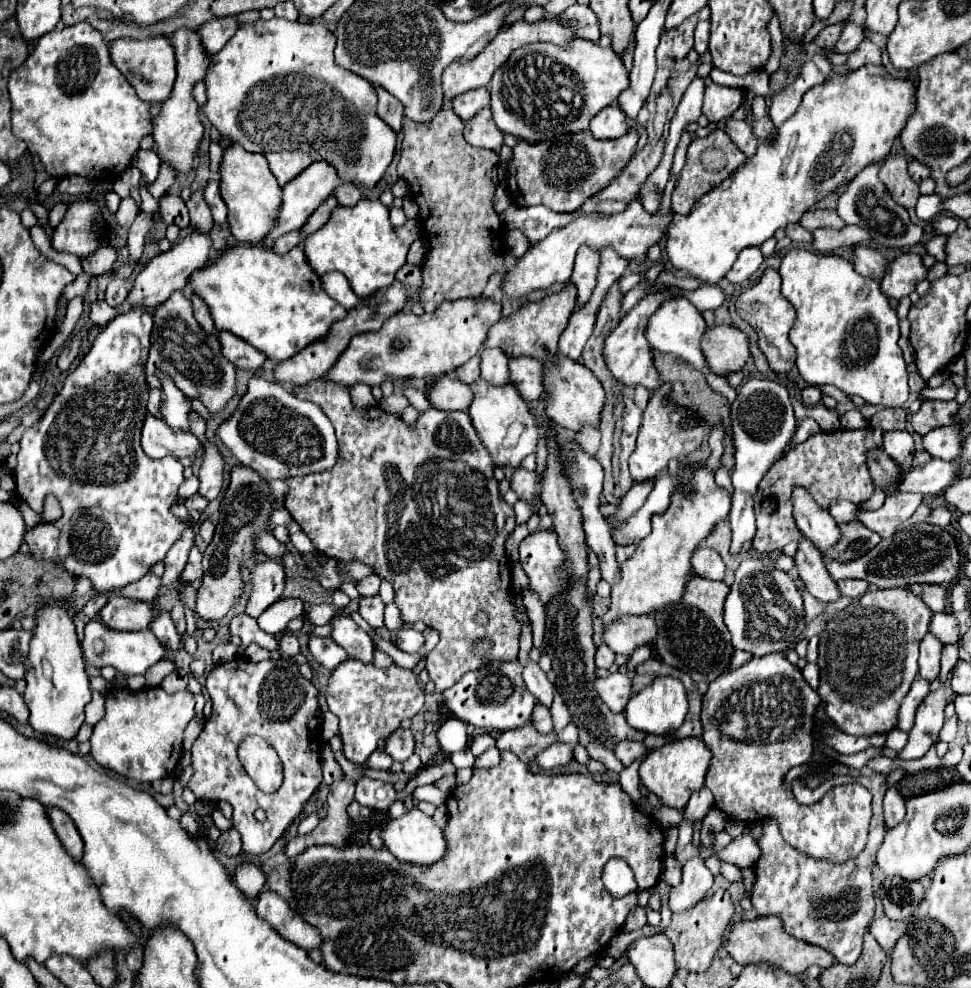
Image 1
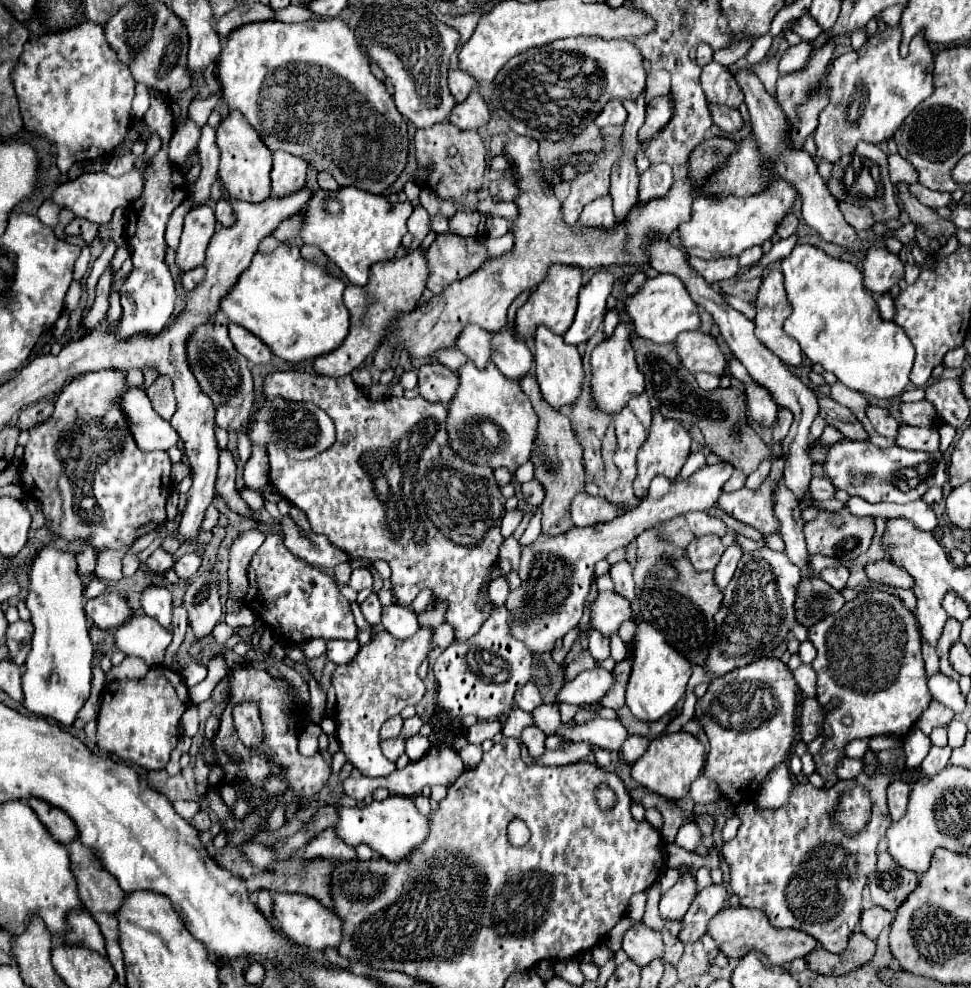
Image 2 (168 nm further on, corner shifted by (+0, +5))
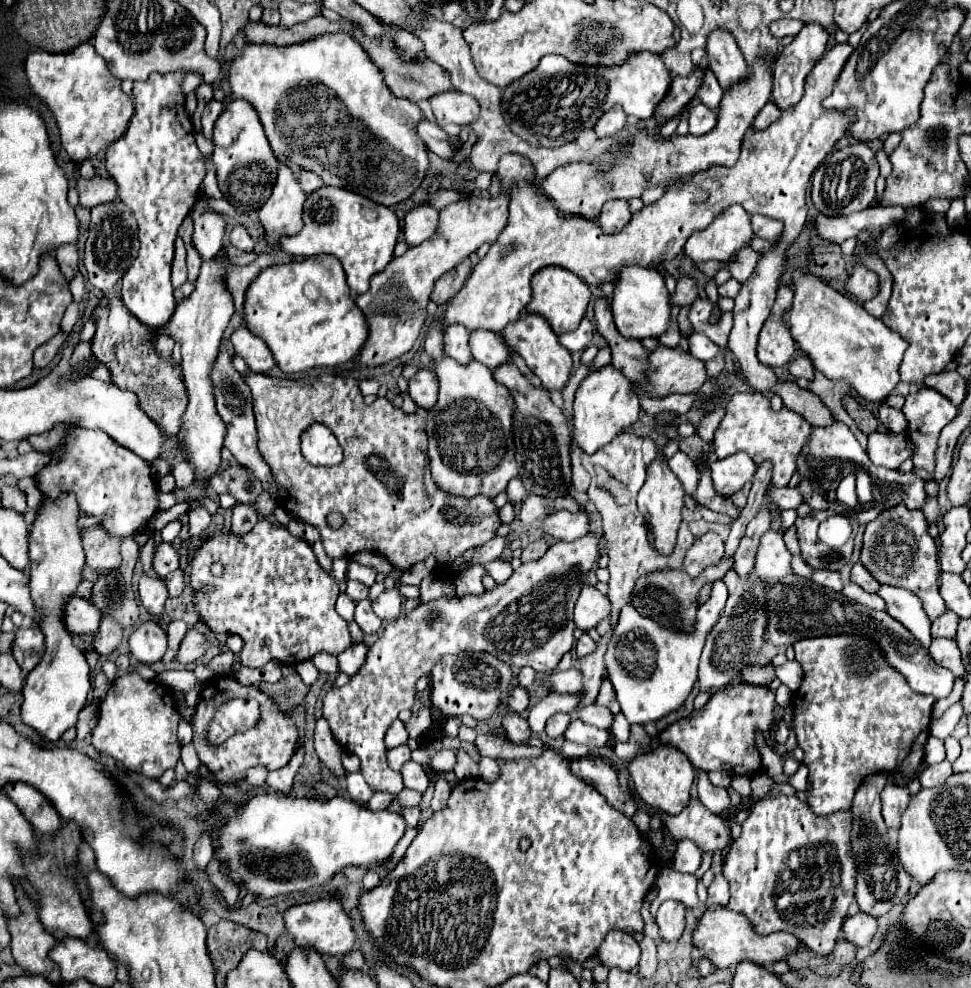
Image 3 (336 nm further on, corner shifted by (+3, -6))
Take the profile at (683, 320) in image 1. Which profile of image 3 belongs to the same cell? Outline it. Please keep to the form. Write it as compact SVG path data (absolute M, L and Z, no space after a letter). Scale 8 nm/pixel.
M627 267L621 269L617 281L615 281L615 291L611 297L611 311L613 311L613 321L617 329L625 337L635 337L635 339L645 339L645 337L661 337L661 333L667 331L671 311L667 305L667 287L663 277L647 267Z

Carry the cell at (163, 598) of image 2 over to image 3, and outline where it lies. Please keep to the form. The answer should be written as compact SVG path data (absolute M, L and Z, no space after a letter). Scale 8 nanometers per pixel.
M143 575L139 579L139 595L141 595L141 605L153 613L153 615L161 615L165 601L167 601L167 589L165 589L165 581L161 577L149 577Z

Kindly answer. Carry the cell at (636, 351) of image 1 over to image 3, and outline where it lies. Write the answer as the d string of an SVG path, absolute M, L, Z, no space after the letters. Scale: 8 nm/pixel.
M607 365L601 371L591 371L575 393L571 449L581 449L587 455L593 455L631 427L637 421L639 411L639 399L633 395L633 383L619 375L617 369Z

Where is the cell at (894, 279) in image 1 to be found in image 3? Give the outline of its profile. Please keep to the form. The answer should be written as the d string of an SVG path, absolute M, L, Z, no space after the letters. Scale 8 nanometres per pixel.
M857 265L853 269L853 273L849 275L849 279L845 283L845 289L857 301L865 303L865 301L869 301L869 299L873 299L877 295L877 291L879 291L879 279L865 265Z

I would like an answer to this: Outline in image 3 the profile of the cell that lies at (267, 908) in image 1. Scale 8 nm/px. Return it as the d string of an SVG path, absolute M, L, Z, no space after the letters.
M319 899L319 901L295 905L287 909L285 921L287 921L287 931L295 937L295 945L299 947L311 945L323 955L345 955L353 949L353 941L355 941L353 921L337 899Z

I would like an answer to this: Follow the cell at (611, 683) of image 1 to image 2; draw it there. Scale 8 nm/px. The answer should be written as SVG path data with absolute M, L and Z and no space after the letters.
M604 668L584 670L558 690L556 700L568 704L596 704L608 694L614 680L614 672L608 672Z

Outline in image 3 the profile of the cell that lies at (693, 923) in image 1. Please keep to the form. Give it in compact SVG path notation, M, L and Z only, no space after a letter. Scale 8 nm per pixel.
M715 873L715 879L709 887L707 903L709 905L727 905L727 901L729 901L729 883L723 877L723 873Z

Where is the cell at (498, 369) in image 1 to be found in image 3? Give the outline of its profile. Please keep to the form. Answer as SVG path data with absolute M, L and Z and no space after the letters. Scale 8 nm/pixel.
M455 323L445 329L443 349L457 363L467 363L471 359L471 349L467 349L467 341L469 341L469 329L465 325Z

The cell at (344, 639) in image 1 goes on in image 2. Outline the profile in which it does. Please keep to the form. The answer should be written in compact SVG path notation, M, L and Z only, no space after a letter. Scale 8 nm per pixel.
M266 534L264 544L256 550L248 566L248 582L250 586L244 596L244 604L254 608L256 614L274 630L274 634L288 644L294 646L310 638L356 638L358 628L354 624L350 602L340 594L336 580L320 568L292 556L280 534Z

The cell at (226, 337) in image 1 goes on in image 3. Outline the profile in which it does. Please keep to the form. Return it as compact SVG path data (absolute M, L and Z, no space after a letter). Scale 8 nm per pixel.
M245 325L235 329L235 333L231 335L231 343L235 347L235 353L245 359L251 371L267 373L275 367L275 359L269 347L263 343L263 339L253 335Z

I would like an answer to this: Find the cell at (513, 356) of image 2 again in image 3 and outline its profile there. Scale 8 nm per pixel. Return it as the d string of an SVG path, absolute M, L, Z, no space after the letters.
M475 329L471 331L469 347L471 347L471 355L483 365L487 365L491 371L503 365L505 361L509 361L509 347L497 333Z

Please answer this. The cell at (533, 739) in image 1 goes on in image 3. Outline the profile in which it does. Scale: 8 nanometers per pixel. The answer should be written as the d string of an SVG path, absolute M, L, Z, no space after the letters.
M569 713L553 715L553 717L547 721L547 727L545 727L547 735L549 735L549 737L561 737L561 735L565 733L569 721L571 721L571 715L569 715Z

